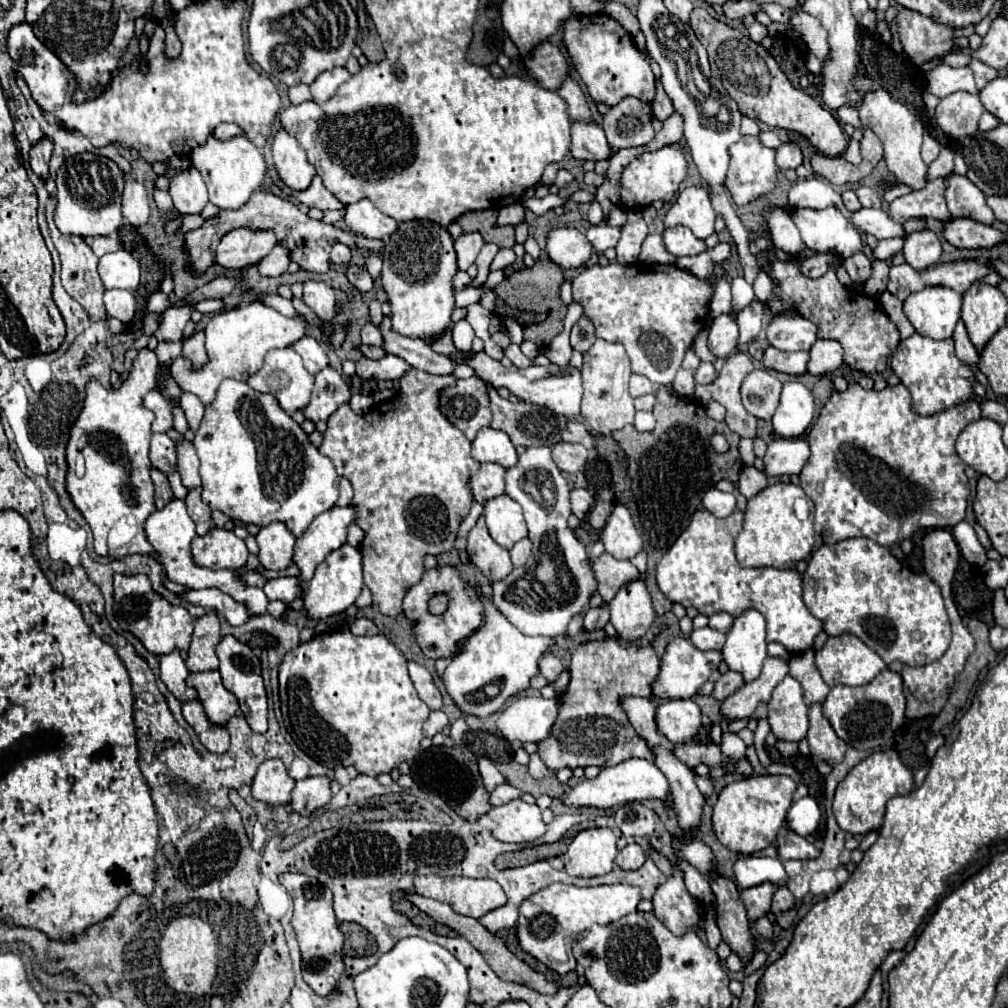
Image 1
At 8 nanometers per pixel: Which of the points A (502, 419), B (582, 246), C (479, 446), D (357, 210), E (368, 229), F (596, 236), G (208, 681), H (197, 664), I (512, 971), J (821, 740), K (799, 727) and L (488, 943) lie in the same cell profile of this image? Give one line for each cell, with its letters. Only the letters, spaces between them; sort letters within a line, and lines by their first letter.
A
B
C
D E
F
G
H
I L
J
K

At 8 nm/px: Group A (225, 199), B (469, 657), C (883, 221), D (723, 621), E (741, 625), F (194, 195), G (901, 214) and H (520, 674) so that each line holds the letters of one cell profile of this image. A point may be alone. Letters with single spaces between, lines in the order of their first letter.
A
B H
C
D
E
F
G

